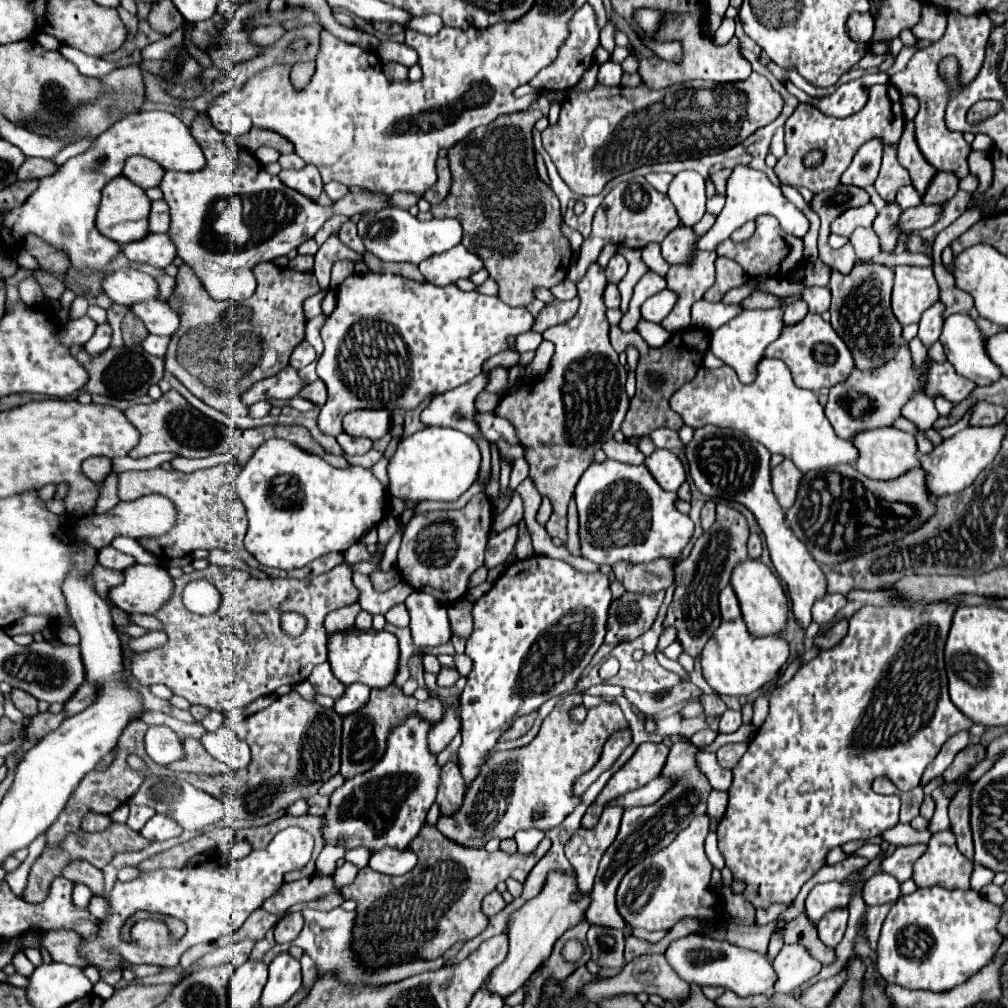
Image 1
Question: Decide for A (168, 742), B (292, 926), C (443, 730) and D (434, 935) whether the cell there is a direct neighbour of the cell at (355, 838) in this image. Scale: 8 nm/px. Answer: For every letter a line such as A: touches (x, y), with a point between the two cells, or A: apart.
A: apart
B: apart
C: touches (427, 744)
D: touches (416, 835)

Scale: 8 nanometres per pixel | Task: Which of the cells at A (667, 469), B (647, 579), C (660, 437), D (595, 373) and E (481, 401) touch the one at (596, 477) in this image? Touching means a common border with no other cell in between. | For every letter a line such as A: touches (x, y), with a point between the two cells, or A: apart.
A: touches (657, 481)
B: touches (643, 563)
C: apart
D: touches (580, 477)
E: apart

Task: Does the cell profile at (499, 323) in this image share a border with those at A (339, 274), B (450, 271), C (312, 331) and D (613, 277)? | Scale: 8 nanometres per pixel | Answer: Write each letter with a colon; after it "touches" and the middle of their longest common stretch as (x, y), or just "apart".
A: touches (343, 280)
B: touches (439, 285)
C: touches (321, 336)
D: apart

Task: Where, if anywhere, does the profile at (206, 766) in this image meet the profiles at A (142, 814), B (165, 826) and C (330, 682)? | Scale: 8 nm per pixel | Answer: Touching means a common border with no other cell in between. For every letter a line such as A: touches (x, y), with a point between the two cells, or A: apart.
A: apart
B: apart
C: apart

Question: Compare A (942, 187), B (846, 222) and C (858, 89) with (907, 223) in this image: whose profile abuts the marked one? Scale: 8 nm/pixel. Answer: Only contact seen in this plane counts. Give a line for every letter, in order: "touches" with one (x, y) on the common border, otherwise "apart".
A: touches (932, 204)
B: apart
C: apart

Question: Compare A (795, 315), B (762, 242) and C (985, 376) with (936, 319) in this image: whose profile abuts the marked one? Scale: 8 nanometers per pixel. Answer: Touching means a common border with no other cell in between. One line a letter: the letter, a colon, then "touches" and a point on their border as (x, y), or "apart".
A: apart
B: apart
C: touches (941, 329)

